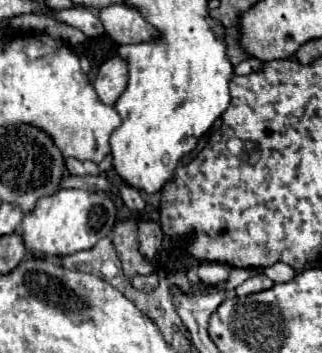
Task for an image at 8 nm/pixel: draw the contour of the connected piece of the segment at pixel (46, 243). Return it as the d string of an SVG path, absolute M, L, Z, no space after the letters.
M61 188L55 196L41 198L31 214L23 218L23 242L31 258L69 256L73 252L89 250L97 240L105 238L115 222L115 202L89 190Z

